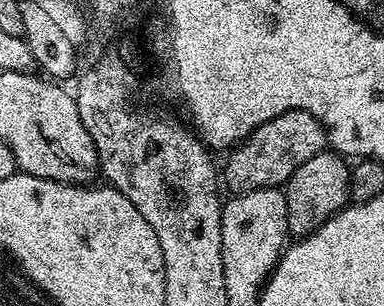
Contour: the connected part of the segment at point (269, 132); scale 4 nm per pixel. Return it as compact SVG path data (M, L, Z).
M287 111L276 115L270 121L258 125L245 139L241 139L227 152L228 160L222 163L222 183L232 193L260 190L263 187L277 187L288 179L310 157L325 150L324 127L310 113Z

